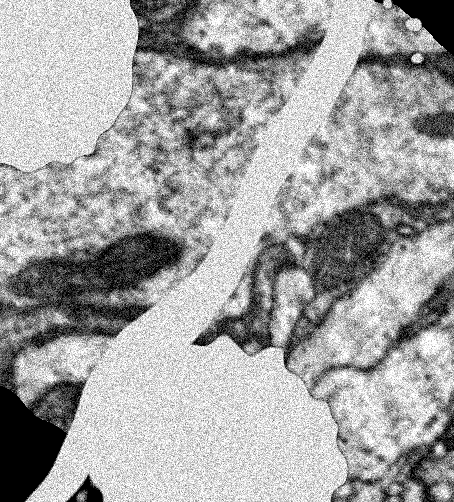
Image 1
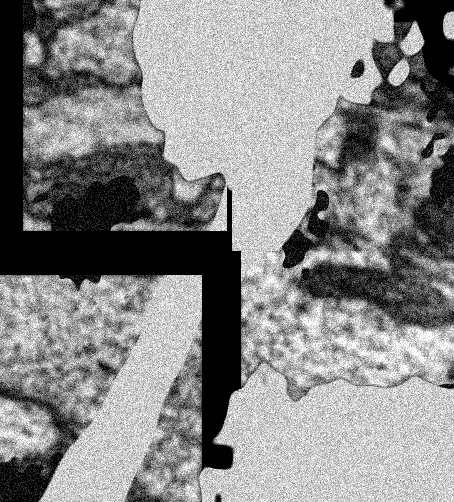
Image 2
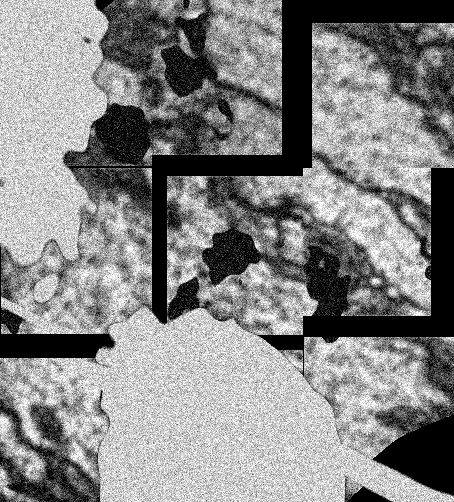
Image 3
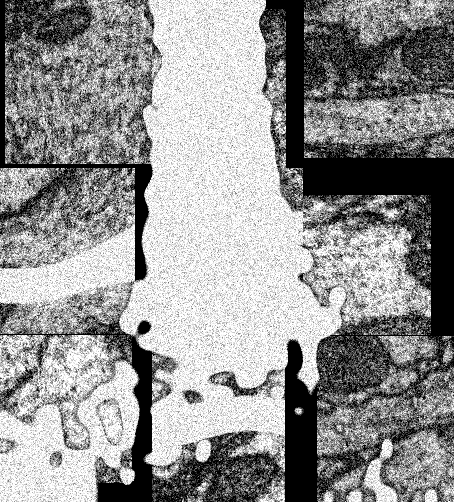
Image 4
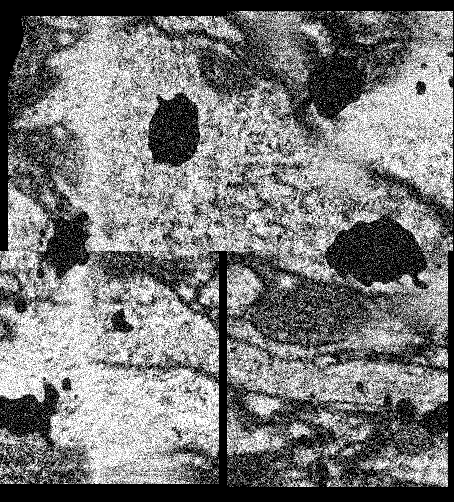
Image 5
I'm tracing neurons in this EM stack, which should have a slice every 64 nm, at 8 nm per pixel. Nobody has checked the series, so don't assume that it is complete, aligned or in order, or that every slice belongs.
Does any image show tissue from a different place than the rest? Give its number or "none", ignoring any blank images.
none

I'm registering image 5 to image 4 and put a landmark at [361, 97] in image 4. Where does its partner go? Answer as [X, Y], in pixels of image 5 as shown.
[427, 366]

